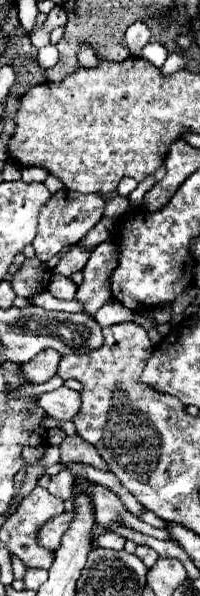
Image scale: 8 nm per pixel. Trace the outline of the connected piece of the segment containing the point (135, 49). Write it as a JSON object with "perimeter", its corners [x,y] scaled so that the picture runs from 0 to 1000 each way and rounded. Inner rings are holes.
{"perimeter":[[[680,37],[670,44],[650,44],[650,47],[630,50],[630,64],[620,64],[620,67],[630,67],[630,77],[640,77],[650,91],[700,94],[710,77],[740,74],[740,67],[750,67],[750,47],[740,47],[740,40]]]}

